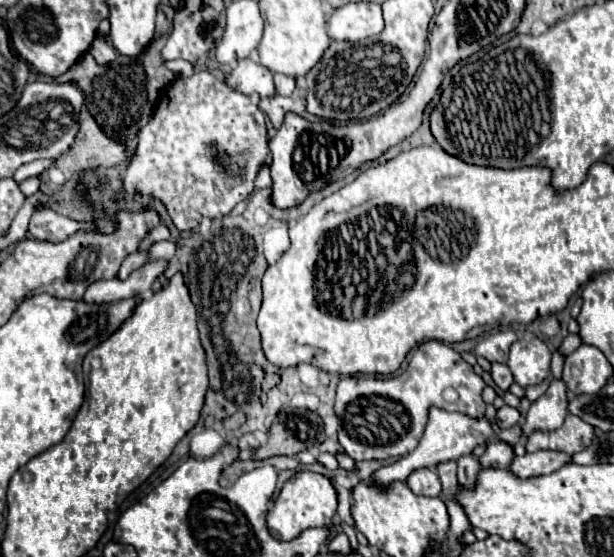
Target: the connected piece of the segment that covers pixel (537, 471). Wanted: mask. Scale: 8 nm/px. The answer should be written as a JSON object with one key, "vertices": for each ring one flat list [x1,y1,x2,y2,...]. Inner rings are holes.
{"vertices":[[538,450,534,454,514,456,510,464,510,472,518,474,518,478,532,478,532,476,542,476,542,474,552,474,568,462,570,462,570,456,564,452]]}

